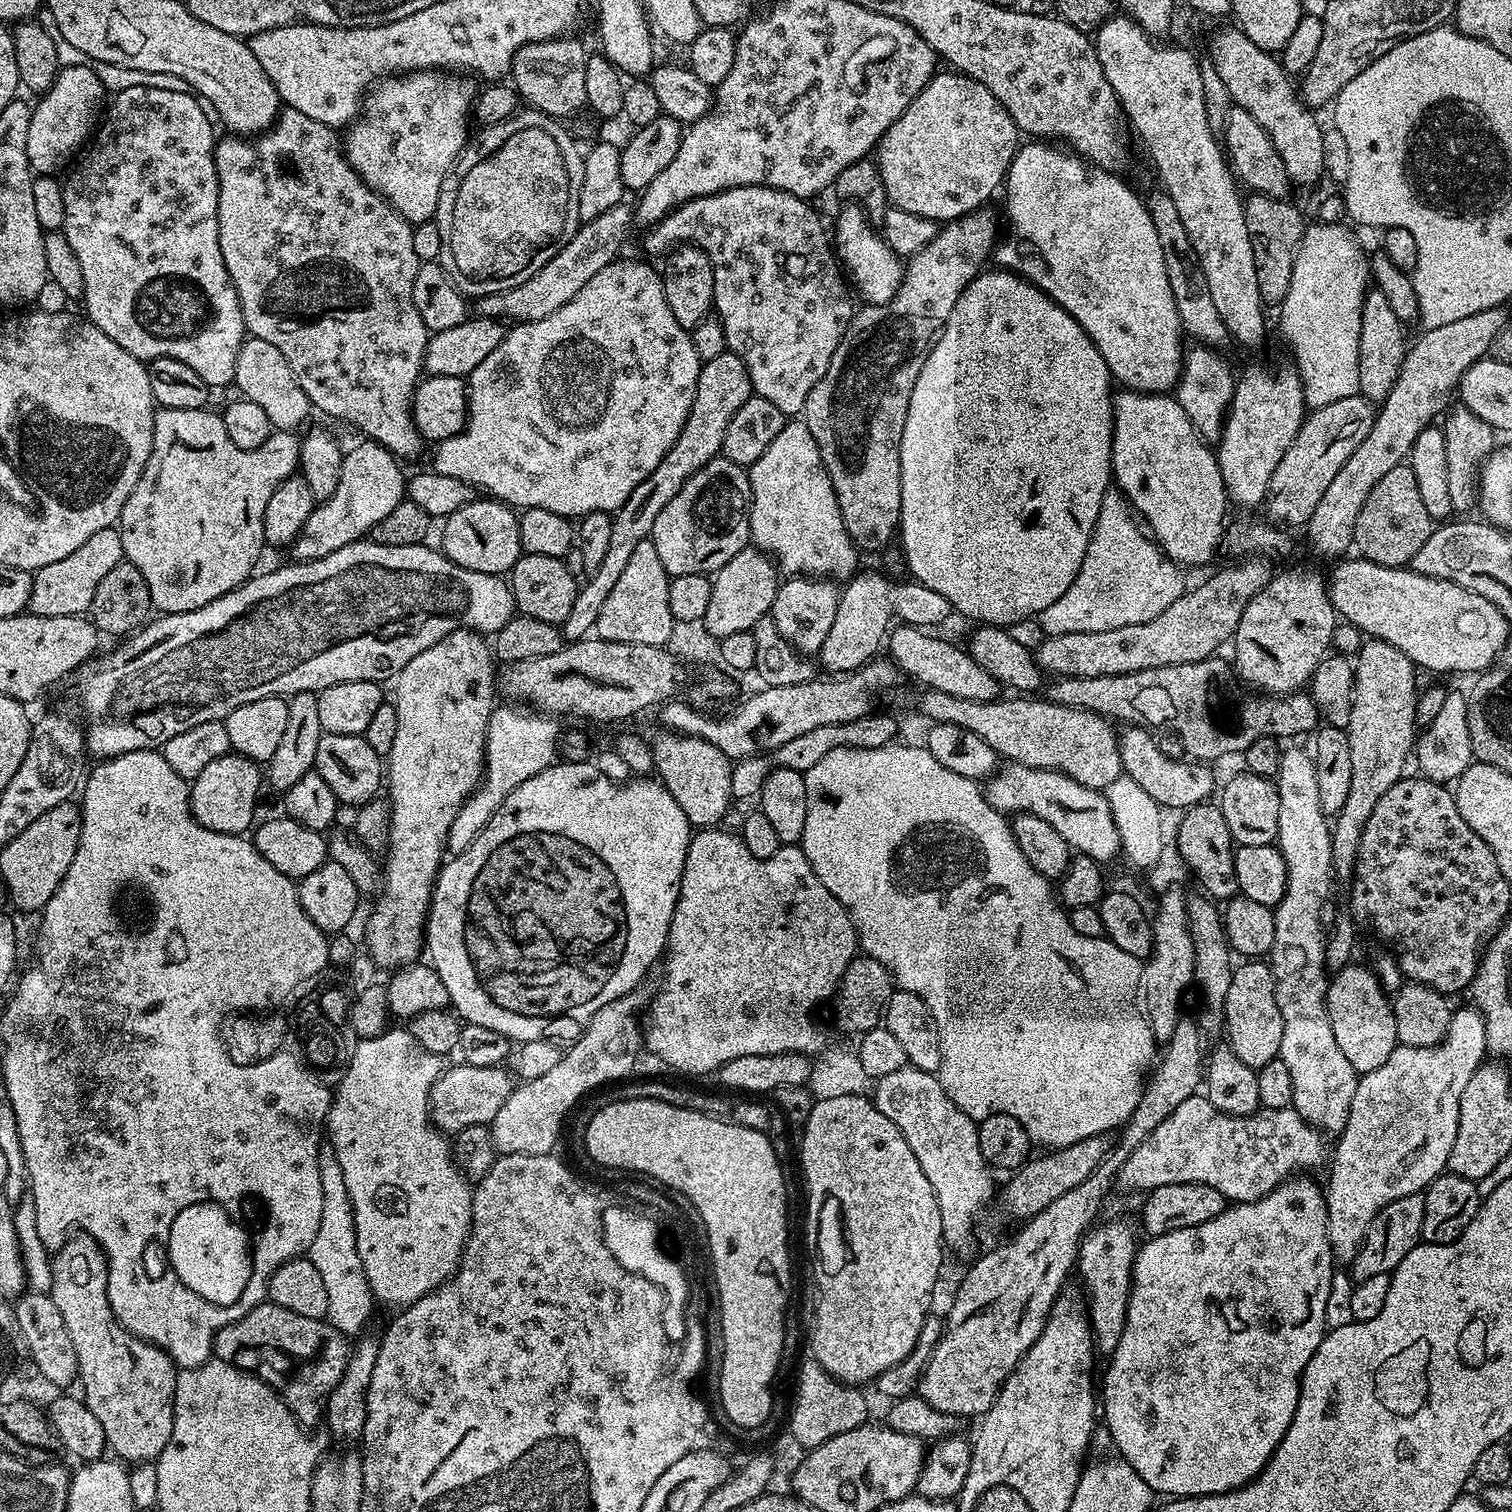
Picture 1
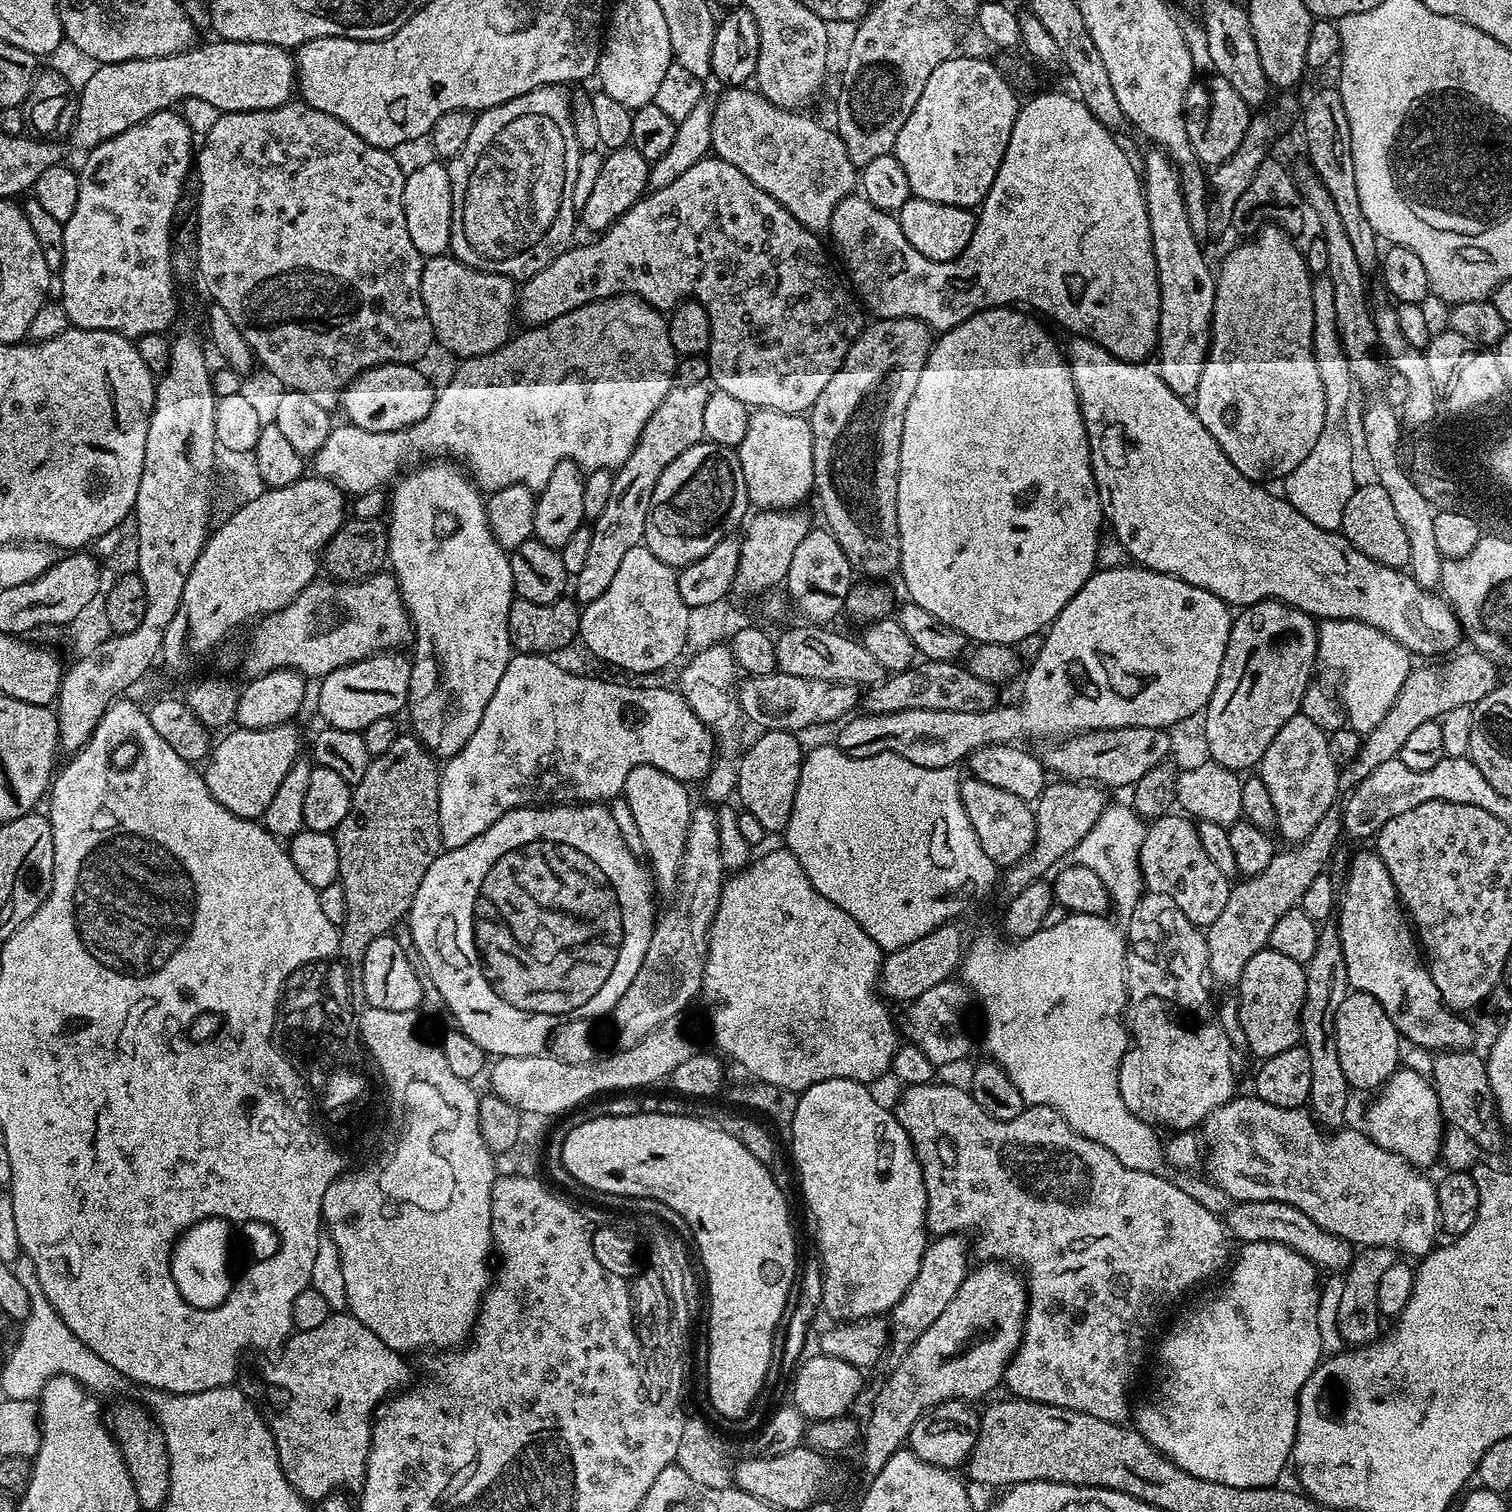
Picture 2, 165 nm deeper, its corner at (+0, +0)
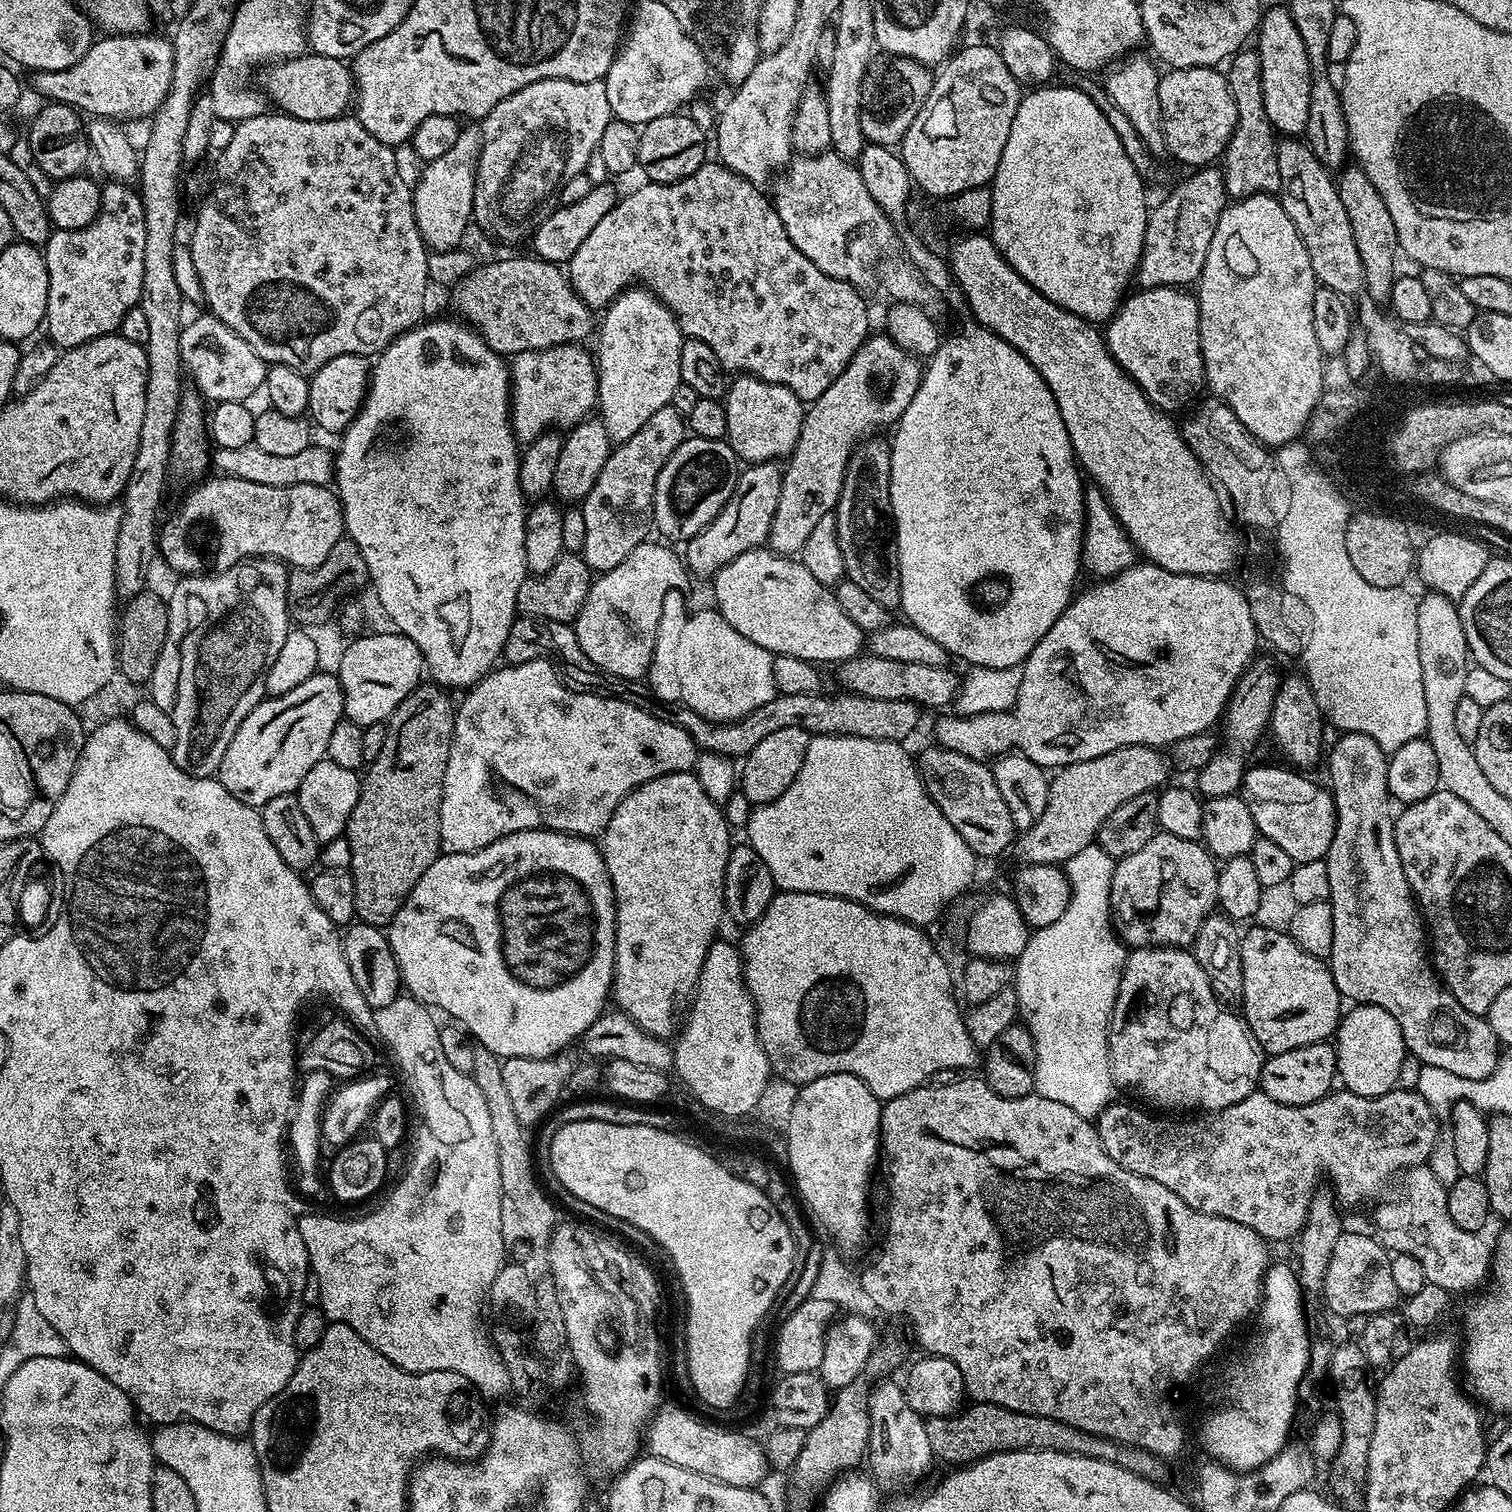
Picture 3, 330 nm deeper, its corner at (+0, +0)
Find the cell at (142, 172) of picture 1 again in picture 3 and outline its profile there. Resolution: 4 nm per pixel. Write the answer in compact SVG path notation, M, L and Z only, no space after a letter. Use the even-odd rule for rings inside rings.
M108 182L108 185L105 183L100 189L100 212L94 218L94 222L90 222L90 226L86 226L82 230L53 231L52 237L49 238L47 244L43 245L42 251L46 262L46 270L48 271L48 297L46 298L46 314L44 315L44 324L46 329L48 328L47 339L55 344L57 348L67 350L69 348L77 348L79 344L85 344L99 336L113 335L119 329L122 318L126 318L128 311L137 307L140 303L140 295L142 294L142 262L144 261L145 250L144 206L140 201L139 191L124 182Z

